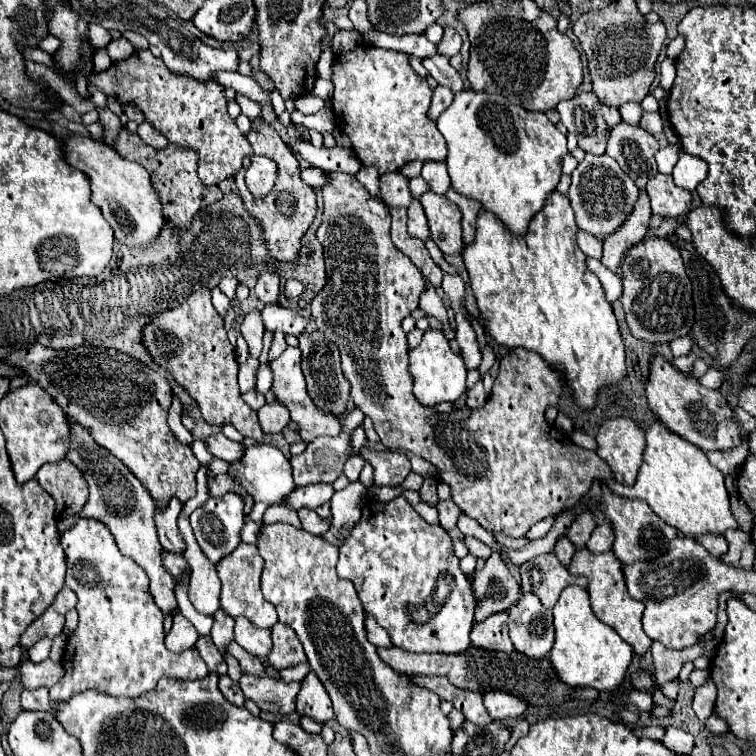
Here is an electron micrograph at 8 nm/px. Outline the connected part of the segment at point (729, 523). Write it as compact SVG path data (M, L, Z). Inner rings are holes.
M658 420L646 426L646 450L638 478L632 486L608 480L610 490L626 498L644 498L648 506L670 526L684 536L700 534L724 534L728 528L738 528L730 512L728 492L724 486L724 474L712 466L700 448L688 444L684 438L672 434Z

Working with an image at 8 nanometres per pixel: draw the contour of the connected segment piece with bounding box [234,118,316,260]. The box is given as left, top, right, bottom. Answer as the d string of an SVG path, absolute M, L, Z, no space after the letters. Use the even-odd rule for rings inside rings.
M262 118L252 120L252 128L246 134L246 138L252 144L252 150L254 150L255 155L266 156L266 158L276 162L278 178L276 178L276 184L274 184L274 188L272 188L272 192L268 196L254 198L248 192L246 182L244 182L244 172L250 166L251 159L244 158L242 170L238 170L234 174L234 182L236 182L238 190L240 190L242 202L246 204L246 210L252 212L252 216L260 220L262 230L264 230L264 240L268 242L266 246L268 246L272 258L276 258L276 260L296 260L298 250L300 250L300 240L302 240L302 236L306 234L308 226L312 224L312 220L316 216L316 194L314 194L314 188L300 180L300 164L294 158L292 150L284 144L284 140L278 136L278 132L274 132L274 128L270 124L266 124Z

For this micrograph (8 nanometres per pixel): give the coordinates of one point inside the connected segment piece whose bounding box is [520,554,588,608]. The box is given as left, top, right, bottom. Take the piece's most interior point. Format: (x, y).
(544, 576)

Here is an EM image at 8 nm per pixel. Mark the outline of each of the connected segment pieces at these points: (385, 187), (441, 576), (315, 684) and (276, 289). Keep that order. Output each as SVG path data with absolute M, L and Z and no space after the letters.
M400 172L384 174L380 178L380 194L388 206L408 208L412 202L412 194L408 190L408 178L404 178Z
M390 500L386 504L372 504L372 506L366 506L364 512L362 512L362 518L358 520L358 524L352 528L350 532L350 538L340 546L340 560L338 560L338 576L340 578L346 578L354 584L362 604L364 604L364 610L370 612L376 622L388 632L390 636L390 642L392 646L396 648L402 648L406 652L416 652L416 654L432 654L432 652L440 652L440 654L460 654L464 652L468 646L470 646L470 630L474 626L474 608L476 608L476 602L474 602L474 594L472 594L472 588L470 588L470 578L460 570L458 566L458 558L454 556L454 550L452 550L452 540L448 536L448 532L442 528L442 526L432 526L428 524L410 504L408 500Z
M310 672L302 682L302 688L296 700L296 712L316 722L328 722L334 718L330 696L320 684L320 680L314 676L314 672Z
M262 272L256 282L256 296L264 304L278 304L280 298L280 278L276 272Z

